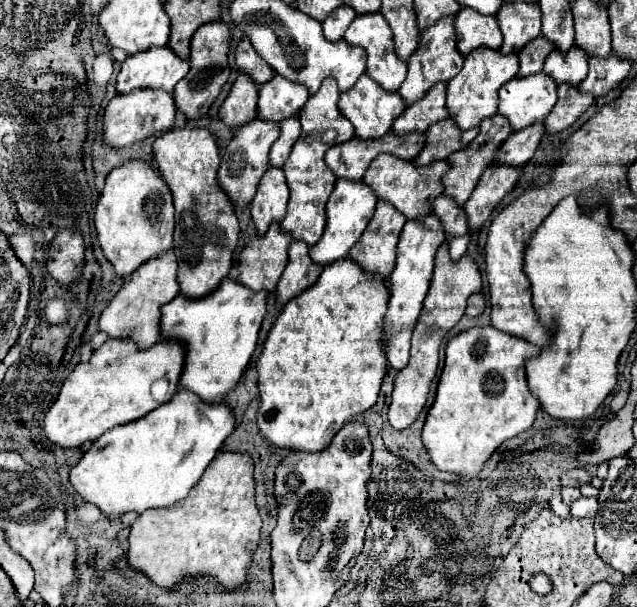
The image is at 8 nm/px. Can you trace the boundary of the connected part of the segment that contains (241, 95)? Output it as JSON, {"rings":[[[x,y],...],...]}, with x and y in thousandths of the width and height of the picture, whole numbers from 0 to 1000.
{"rings":[[[377,124],[355,166],[345,176],[345,196],[358,209],[377,209],[402,196],[402,170],[405,170],[405,143],[392,127]]]}

